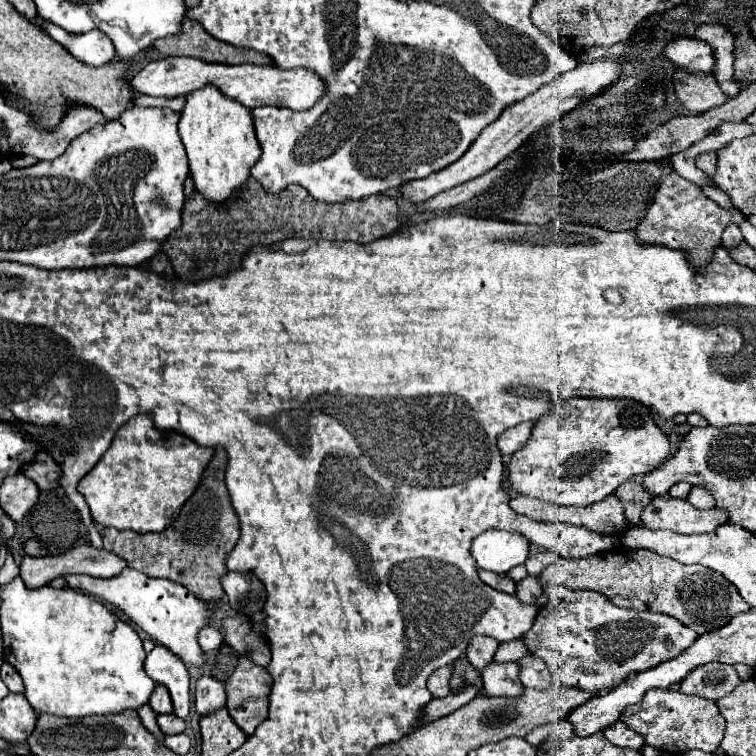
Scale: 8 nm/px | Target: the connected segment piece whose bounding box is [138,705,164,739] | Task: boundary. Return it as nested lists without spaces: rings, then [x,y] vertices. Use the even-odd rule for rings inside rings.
[[[142,705],[142,707],[138,709],[138,715],[140,715],[144,727],[146,727],[150,733],[154,733],[154,737],[164,739],[164,735],[160,733],[160,727],[156,725],[156,713],[150,709],[150,705]]]

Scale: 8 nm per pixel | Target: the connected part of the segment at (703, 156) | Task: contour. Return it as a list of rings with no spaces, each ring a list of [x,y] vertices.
[[[700,153],[696,157],[698,169],[702,169],[706,175],[714,175],[714,165],[716,165],[716,153]]]

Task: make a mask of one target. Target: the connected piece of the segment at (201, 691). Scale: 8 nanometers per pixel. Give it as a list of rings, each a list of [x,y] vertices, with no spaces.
[[[208,675],[200,677],[196,681],[194,701],[196,701],[198,715],[208,715],[212,711],[218,711],[220,707],[226,705],[224,685],[218,679],[214,679],[214,677],[208,677]]]

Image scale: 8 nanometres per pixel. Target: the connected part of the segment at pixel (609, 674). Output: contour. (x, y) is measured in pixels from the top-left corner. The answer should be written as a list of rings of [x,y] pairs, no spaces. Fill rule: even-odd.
[[[548,585],[546,593],[548,593],[550,601],[548,601],[548,605],[544,605],[538,611],[534,625],[522,637],[522,643],[526,645],[528,653],[544,659],[548,663],[552,675],[568,687],[580,687],[580,689],[588,689],[588,691],[600,695],[604,691],[610,691],[612,687],[618,687],[630,673],[640,673],[640,671],[652,669],[658,663],[678,657],[698,637],[696,631],[682,625],[678,619],[674,619],[670,615],[652,613],[652,611],[620,609],[596,591],[574,591],[564,585]]]

